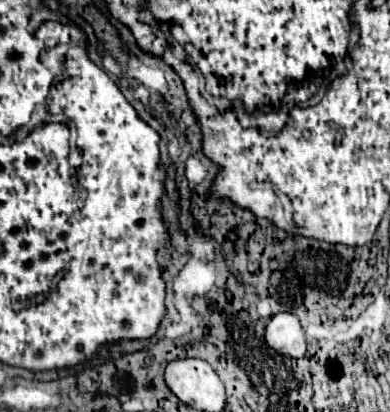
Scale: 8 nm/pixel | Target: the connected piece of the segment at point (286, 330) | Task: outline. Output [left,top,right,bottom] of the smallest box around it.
[265,313,305,357]

